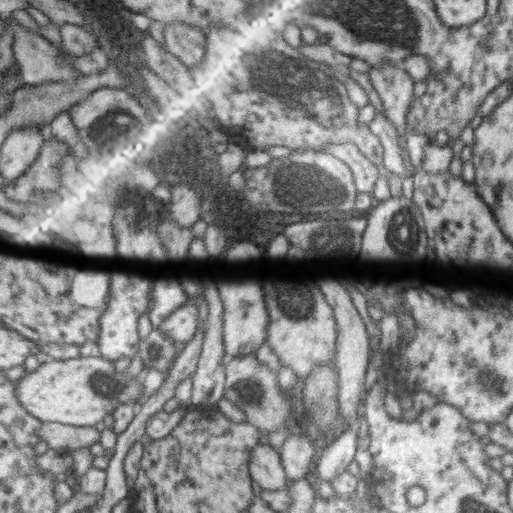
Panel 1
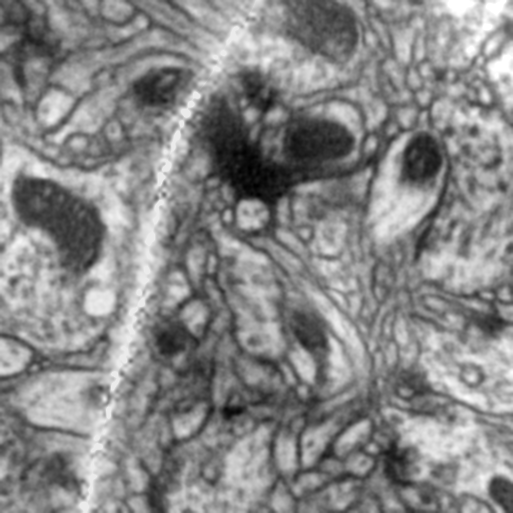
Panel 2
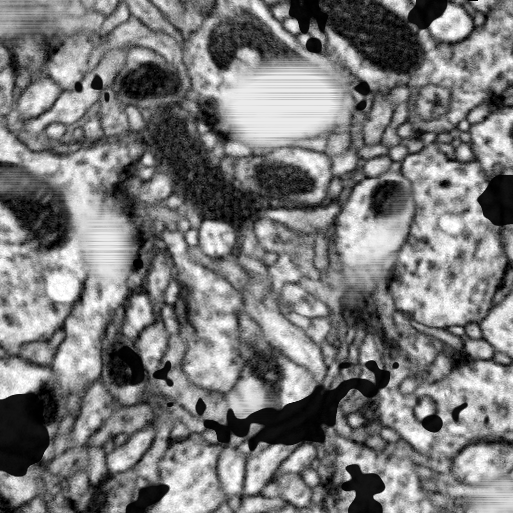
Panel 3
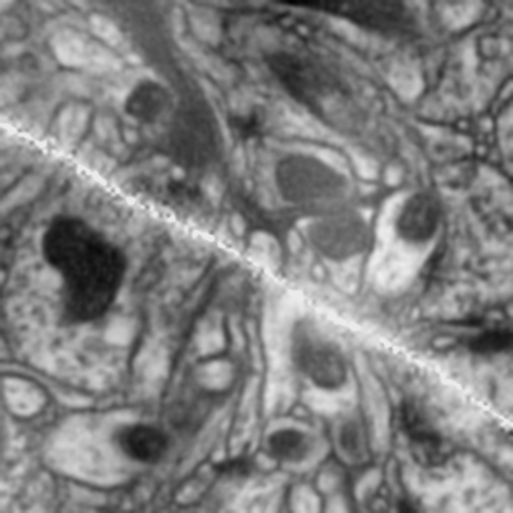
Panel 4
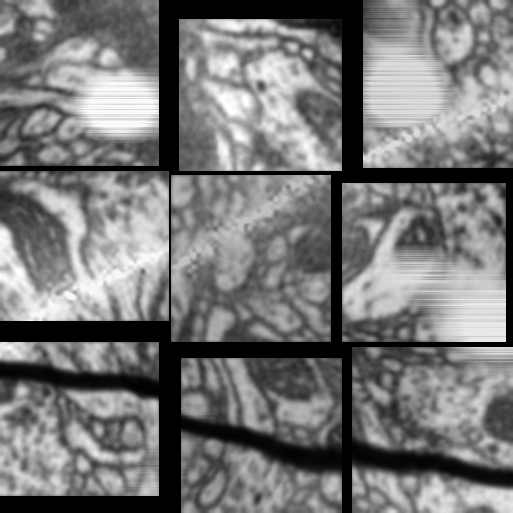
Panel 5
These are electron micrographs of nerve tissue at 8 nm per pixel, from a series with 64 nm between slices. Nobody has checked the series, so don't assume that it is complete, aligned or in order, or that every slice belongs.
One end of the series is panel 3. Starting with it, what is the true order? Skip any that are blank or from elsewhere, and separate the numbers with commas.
3, 2, 1, 4, 5

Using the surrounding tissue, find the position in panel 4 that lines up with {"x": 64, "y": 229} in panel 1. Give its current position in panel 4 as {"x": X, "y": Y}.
{"x": 116, "y": 228}

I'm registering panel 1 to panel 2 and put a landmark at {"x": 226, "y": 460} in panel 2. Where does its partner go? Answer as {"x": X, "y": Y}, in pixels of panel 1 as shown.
{"x": 200, "y": 457}

